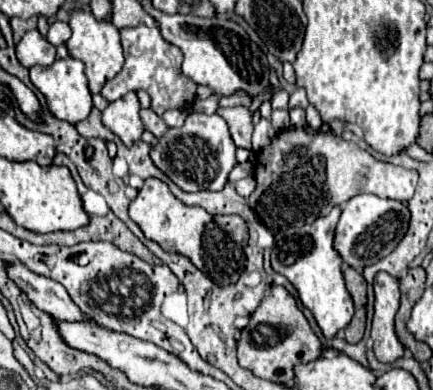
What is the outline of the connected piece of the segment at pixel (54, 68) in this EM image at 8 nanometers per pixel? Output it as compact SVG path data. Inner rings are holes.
M65 58L65 60L55 60L51 66L35 66L29 70L31 72L31 82L35 88L45 96L49 110L59 118L69 124L77 124L85 120L93 108L91 92L87 86L87 76L83 72L83 62L75 58Z

